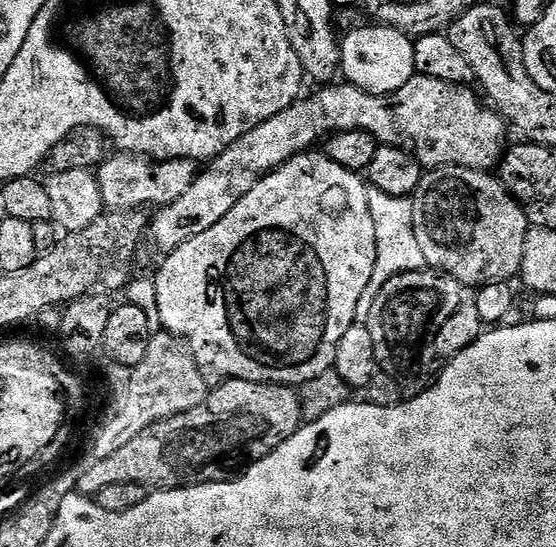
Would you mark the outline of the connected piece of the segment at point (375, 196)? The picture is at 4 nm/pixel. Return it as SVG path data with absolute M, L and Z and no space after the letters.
M368 187L369 214L373 214L373 222L377 230L377 266L373 266L373 278L369 278L369 286L365 286L365 294L361 294L361 302L357 302L356 324L366 324L373 310L373 302L377 302L377 294L381 294L381 286L402 272L422 272L428 267L425 254L417 242L417 234L413 230L413 206L406 196L384 194L382 190Z

